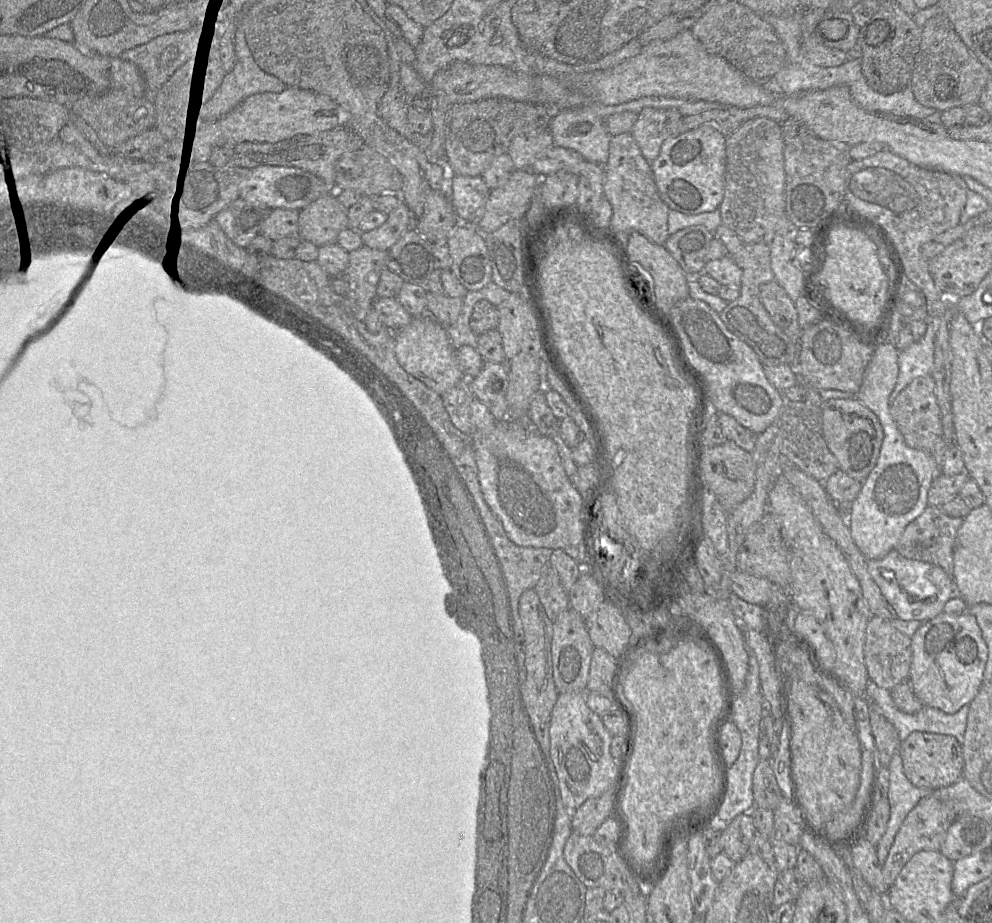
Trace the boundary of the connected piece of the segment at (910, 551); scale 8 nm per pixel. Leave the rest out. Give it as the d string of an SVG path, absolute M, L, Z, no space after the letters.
M928 505L922 514L906 526L895 546L895 550L907 559L939 566L953 578L955 540L957 531L962 523L963 518L950 517L945 514L940 507Z

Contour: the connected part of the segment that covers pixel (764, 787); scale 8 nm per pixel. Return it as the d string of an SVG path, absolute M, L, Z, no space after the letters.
M760 758L753 774L753 794L756 807L775 810L783 800L771 761Z

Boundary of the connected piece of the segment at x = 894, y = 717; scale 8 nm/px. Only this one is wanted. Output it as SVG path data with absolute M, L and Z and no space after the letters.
M871 680L866 686L865 697L869 703L874 703L880 708L885 718L897 730L901 742L912 732L921 731L951 735L960 745L964 744L970 704L964 705L954 714L947 714L929 706L924 706L918 713L907 714L896 707L890 691L879 688Z

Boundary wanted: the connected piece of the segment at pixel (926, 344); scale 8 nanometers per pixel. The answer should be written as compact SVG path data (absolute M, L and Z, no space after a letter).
M929 318L925 335L916 343L899 351L899 373L896 385L889 396L889 407L897 395L913 379L932 375L934 365L934 339L940 318Z

